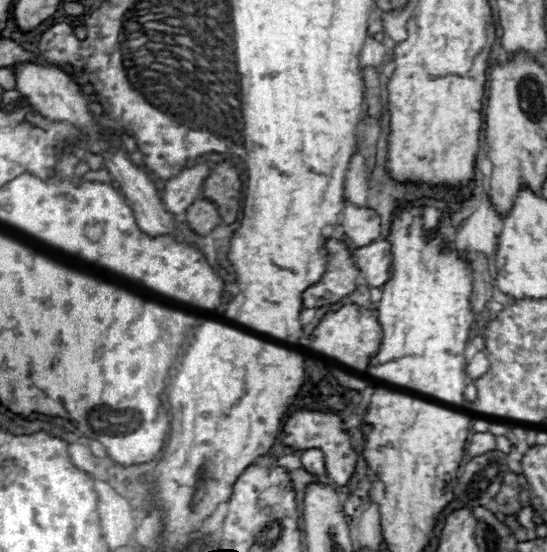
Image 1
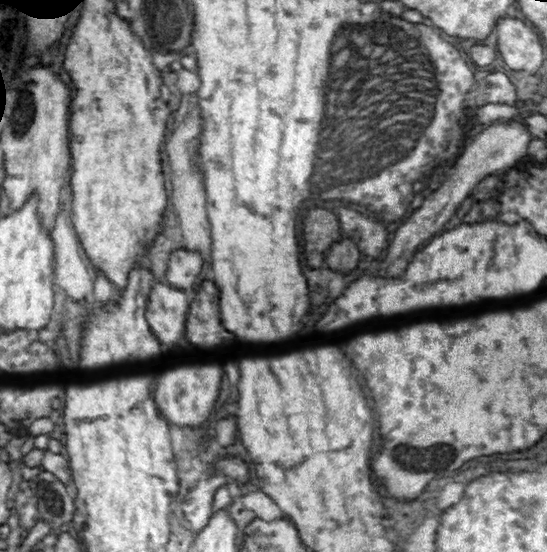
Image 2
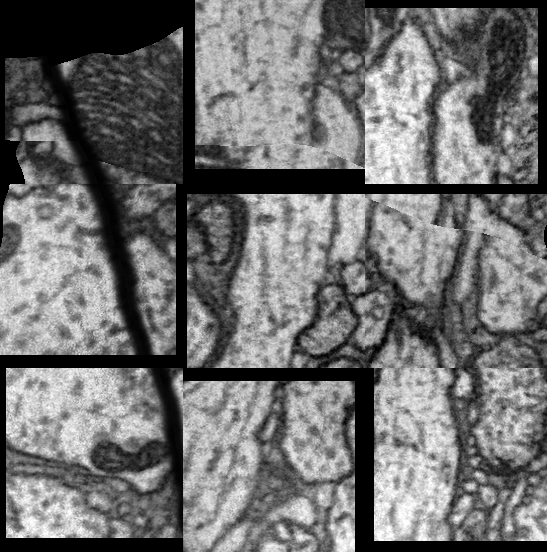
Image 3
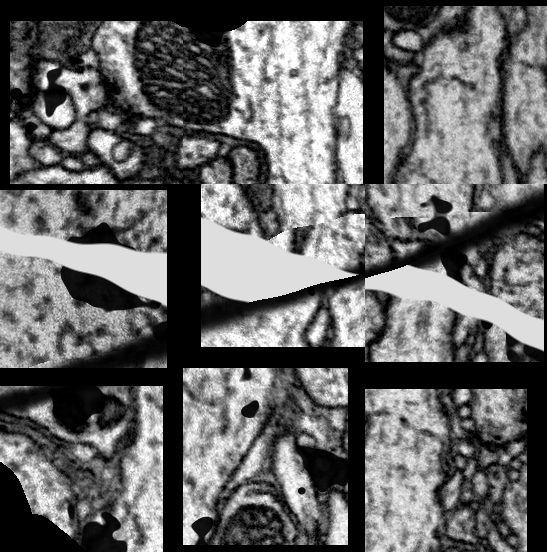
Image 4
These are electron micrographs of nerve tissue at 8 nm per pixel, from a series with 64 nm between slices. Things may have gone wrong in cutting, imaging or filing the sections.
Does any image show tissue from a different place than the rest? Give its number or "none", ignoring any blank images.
none

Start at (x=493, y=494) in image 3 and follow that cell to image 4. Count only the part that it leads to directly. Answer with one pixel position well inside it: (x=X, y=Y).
(x=481, y=487)

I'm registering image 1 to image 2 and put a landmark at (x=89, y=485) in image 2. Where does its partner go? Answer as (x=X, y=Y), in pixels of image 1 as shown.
(x=445, y=459)

